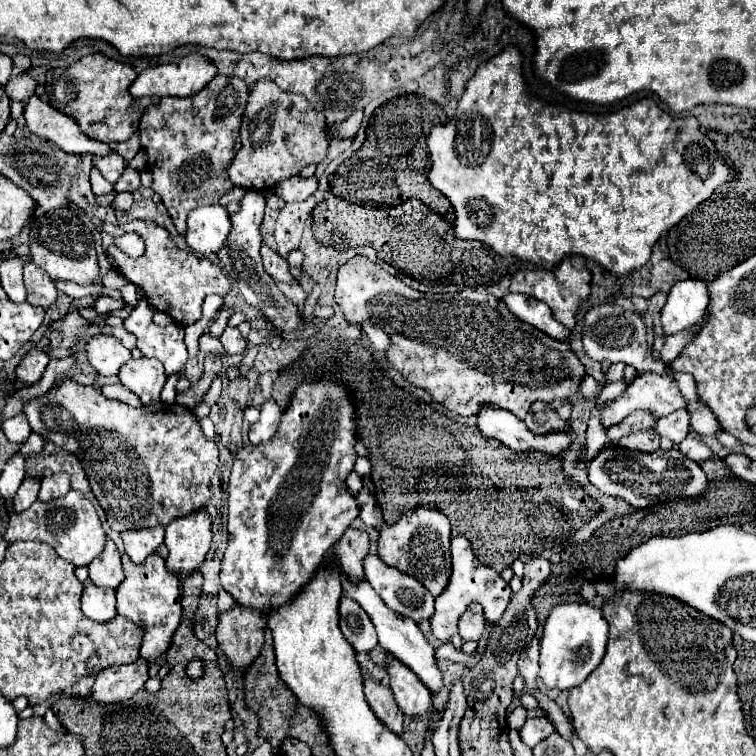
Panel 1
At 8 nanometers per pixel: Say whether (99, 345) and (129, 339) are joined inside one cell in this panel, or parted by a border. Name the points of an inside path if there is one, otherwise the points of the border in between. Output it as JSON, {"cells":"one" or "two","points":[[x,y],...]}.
{"cells":"two","points":[[112,334],[116,338],[118,338],[118,340],[120,340],[120,342],[122,342],[122,344],[125,347],[128,347],[131,350]]}

